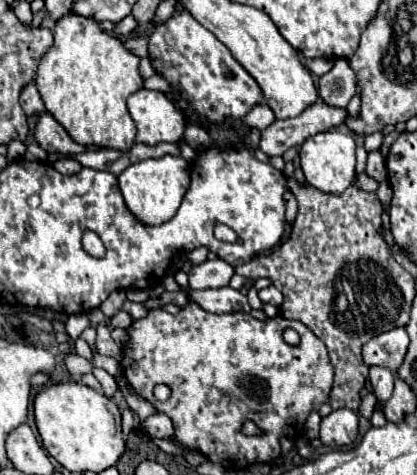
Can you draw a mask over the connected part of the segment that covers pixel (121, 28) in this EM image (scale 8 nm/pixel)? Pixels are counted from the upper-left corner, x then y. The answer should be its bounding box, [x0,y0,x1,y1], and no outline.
[113,16,137,36]

